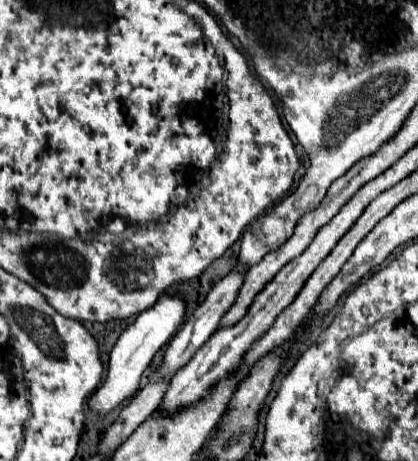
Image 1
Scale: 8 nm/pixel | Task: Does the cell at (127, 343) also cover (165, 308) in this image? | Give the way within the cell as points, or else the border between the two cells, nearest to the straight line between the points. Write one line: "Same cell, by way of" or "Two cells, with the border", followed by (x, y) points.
Same cell, by way of (149, 323)

